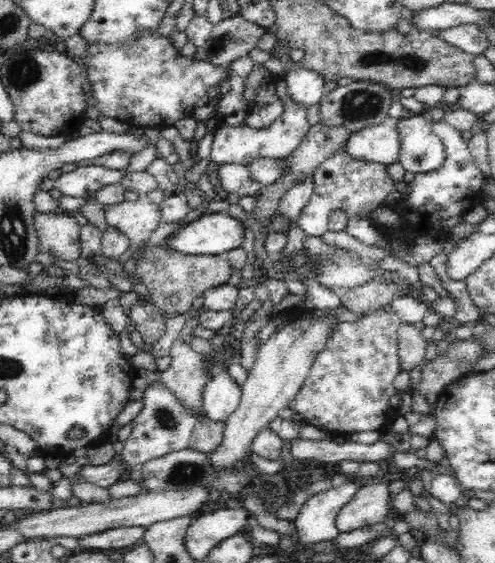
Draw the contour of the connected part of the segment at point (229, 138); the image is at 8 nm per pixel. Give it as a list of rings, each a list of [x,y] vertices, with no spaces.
[[[283,78],[277,82],[277,97],[281,98],[284,105],[284,112],[279,120],[273,121],[263,130],[252,129],[247,125],[247,121],[240,122],[237,126],[227,125],[224,122],[217,121],[212,125],[215,134],[210,152],[211,161],[218,165],[223,164],[241,164],[258,160],[257,158],[275,158],[283,159],[289,156],[291,152],[297,150],[298,144],[305,138],[305,134],[310,129],[307,121],[308,106],[295,105],[293,99],[287,95],[287,83]]]

